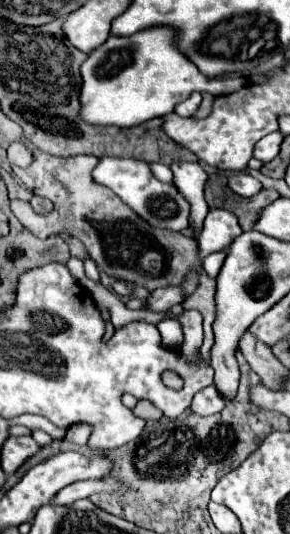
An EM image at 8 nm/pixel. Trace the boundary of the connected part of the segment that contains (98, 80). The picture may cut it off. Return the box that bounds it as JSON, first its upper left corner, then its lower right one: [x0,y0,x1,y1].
[81,27,239,125]

